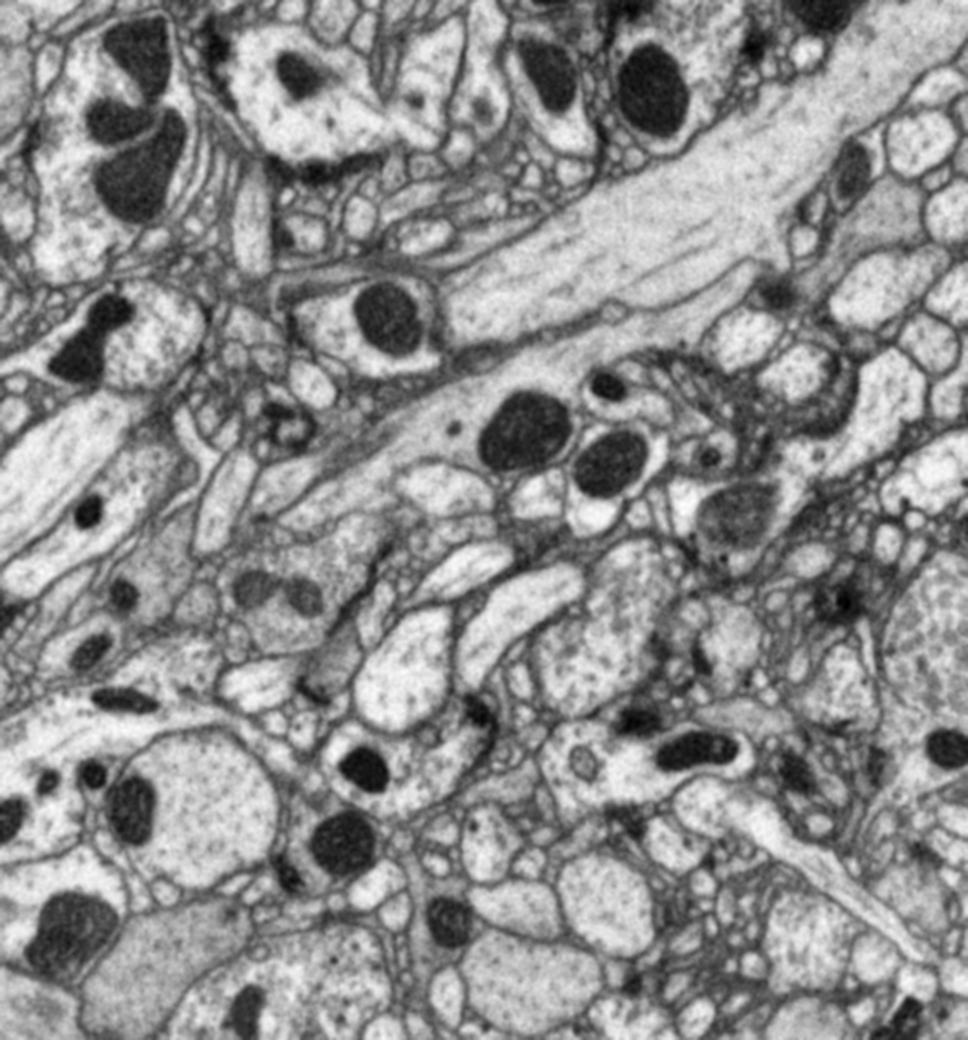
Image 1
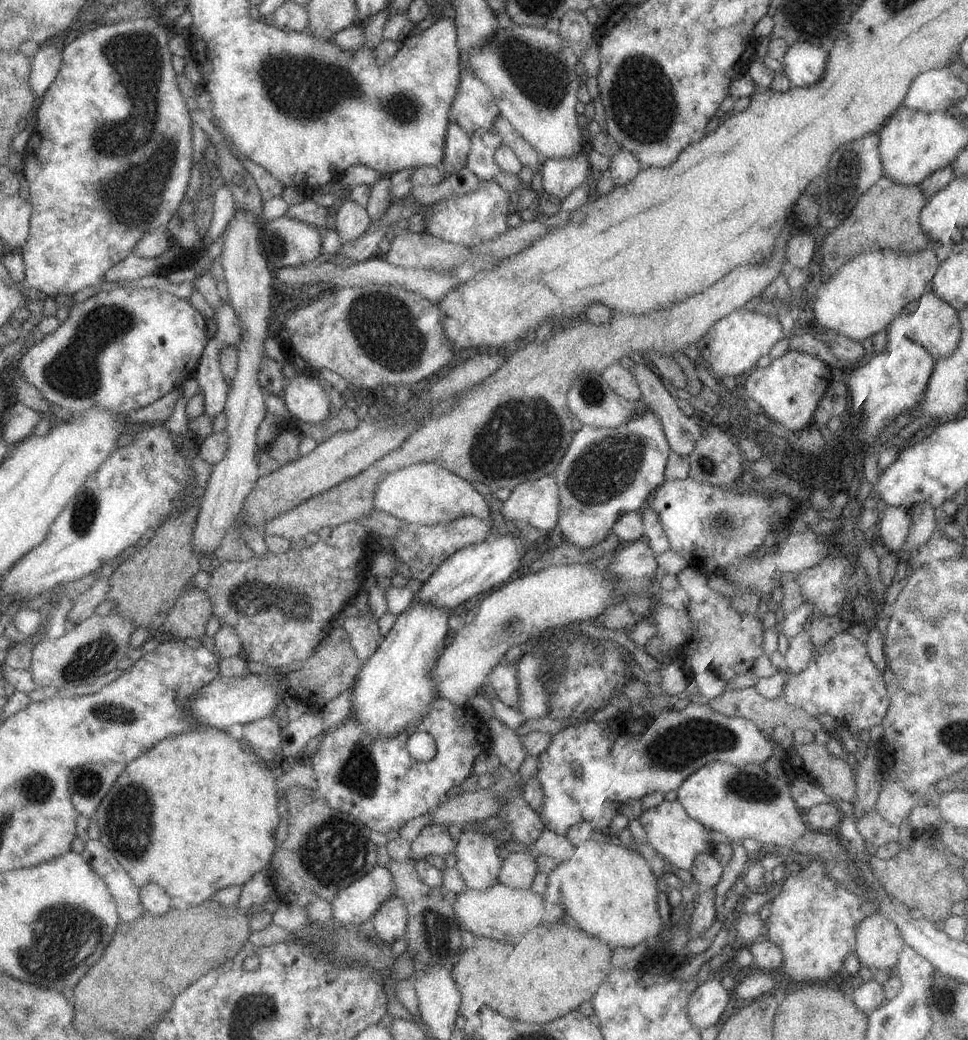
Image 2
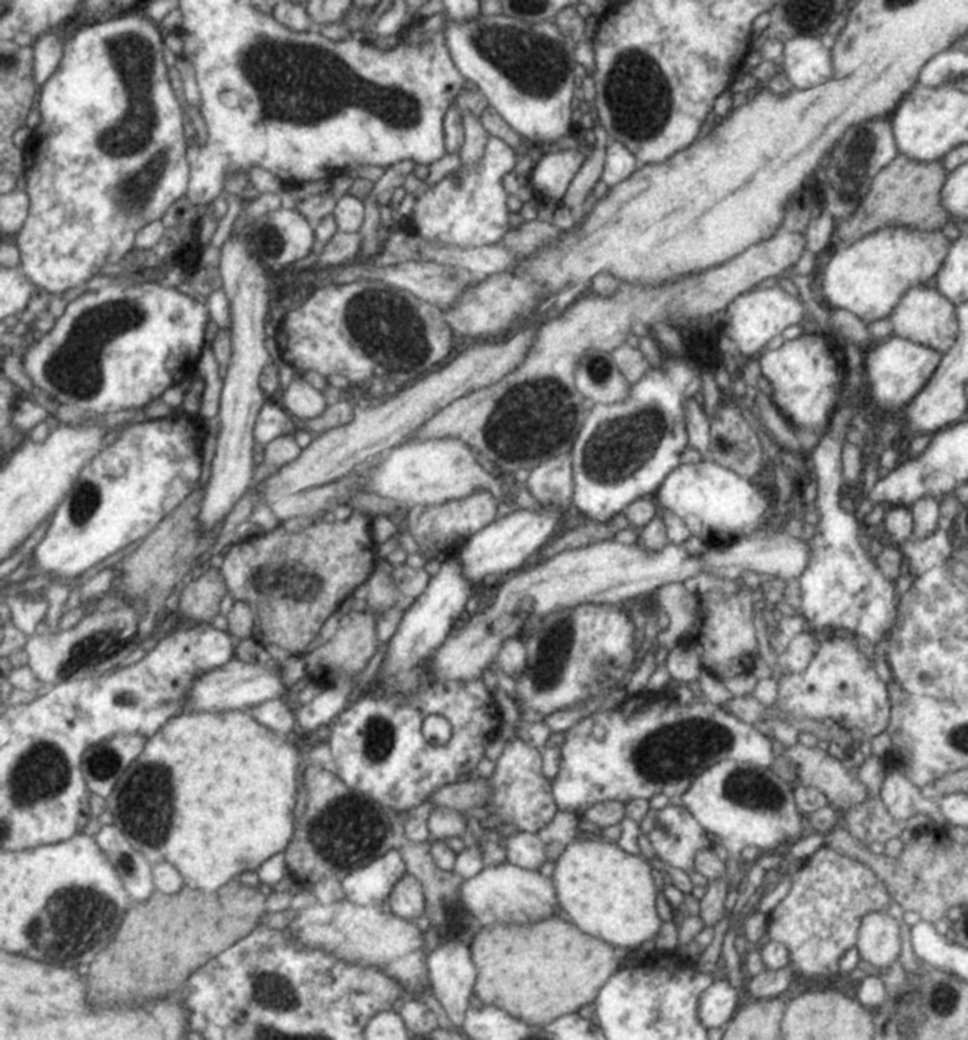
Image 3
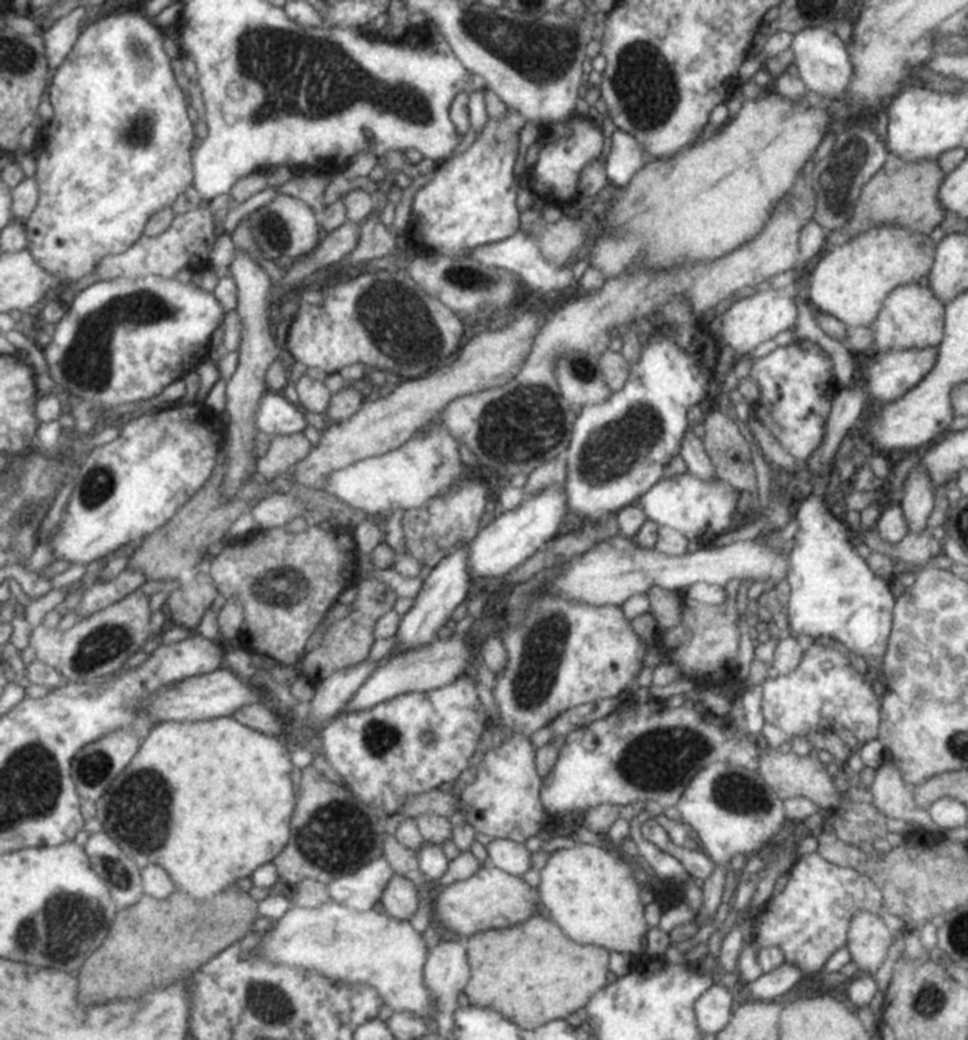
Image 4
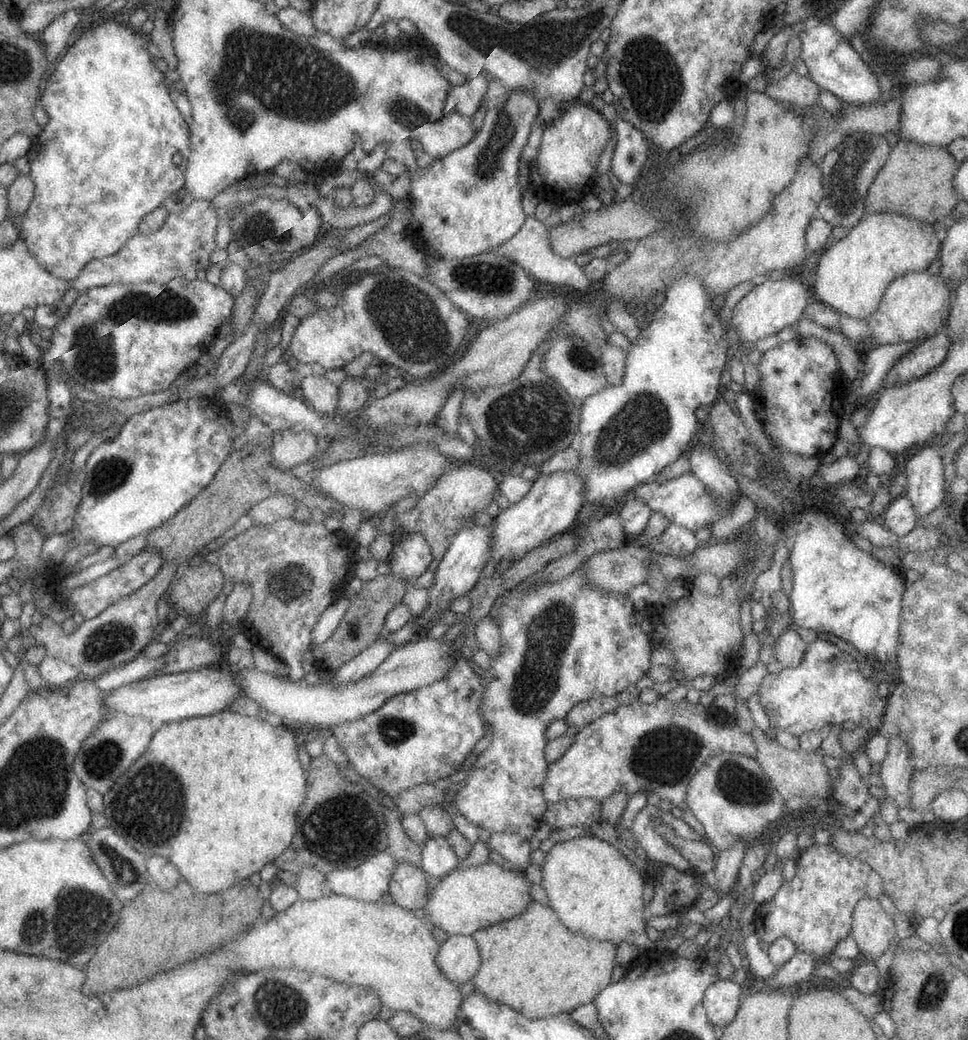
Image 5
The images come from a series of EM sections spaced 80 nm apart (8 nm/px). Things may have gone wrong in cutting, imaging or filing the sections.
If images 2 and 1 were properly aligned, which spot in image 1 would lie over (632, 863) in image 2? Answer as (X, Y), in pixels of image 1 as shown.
(626, 873)

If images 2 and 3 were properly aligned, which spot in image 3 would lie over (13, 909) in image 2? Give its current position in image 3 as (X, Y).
(28, 892)

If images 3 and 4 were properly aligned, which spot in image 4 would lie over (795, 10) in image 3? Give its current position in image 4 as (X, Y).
(804, 3)

